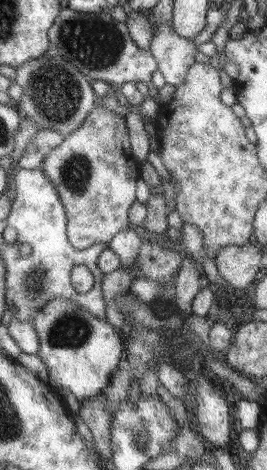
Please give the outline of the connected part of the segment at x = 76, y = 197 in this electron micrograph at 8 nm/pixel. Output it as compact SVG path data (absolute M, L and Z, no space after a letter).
M96 104L86 116L83 124L71 134L65 136L65 141L48 150L43 157L43 172L52 183L63 200L67 212L67 235L74 249L88 249L98 243L108 244L120 231L130 227L128 209L136 201L137 183L141 177L141 166L133 156L130 148L130 138L124 116L125 109L114 113Z

